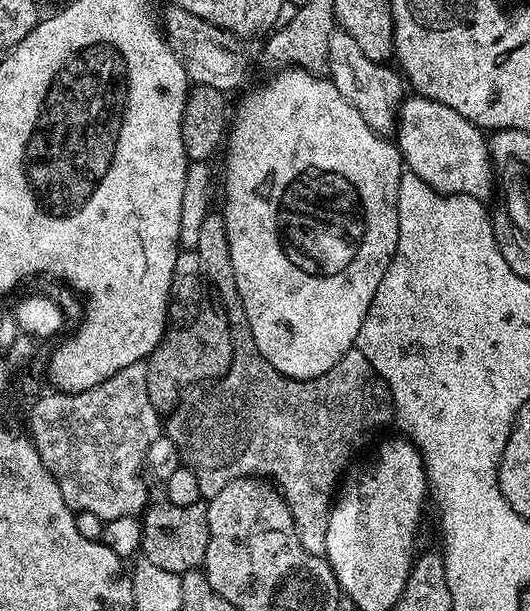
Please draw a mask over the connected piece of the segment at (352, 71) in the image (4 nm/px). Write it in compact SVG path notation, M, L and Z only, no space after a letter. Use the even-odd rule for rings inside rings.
M335 29L329 34L328 78L332 79L335 89L339 89L339 93L343 93L343 97L347 97L347 101L351 101L355 109L359 109L359 117L363 117L370 129L378 133L389 133L394 130L397 108L403 101L402 76L389 66L388 62L376 63L371 61L371 57L366 57L363 49L359 49L359 45L351 41L346 31Z

